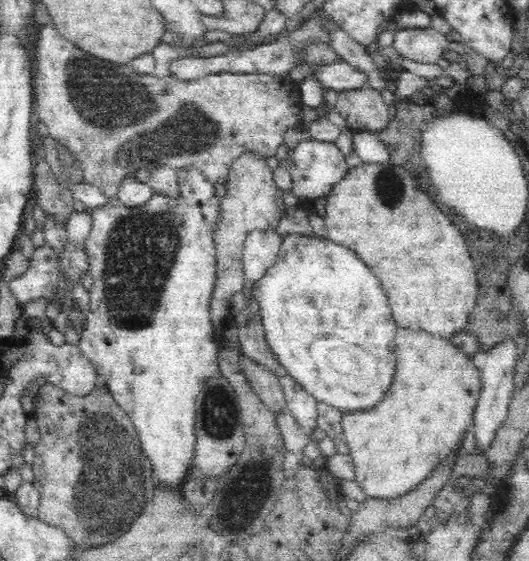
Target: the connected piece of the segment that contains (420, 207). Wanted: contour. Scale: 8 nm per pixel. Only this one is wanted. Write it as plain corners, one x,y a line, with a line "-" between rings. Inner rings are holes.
362,161
358,165
349,166
346,176
342,177
332,183
330,191
326,195
326,215
324,218
324,227
326,227
327,237
333,239
336,243
341,243
350,249
353,249
366,263
368,267
372,269
372,273
380,279
384,291
386,291
386,297
388,297
388,303
392,307
392,315
394,315
394,321
396,325
404,325
404,327
423,327
432,333
439,333
440,335
446,335
451,337
454,331
462,329
467,325
468,313
474,307
477,297
477,273
474,265
472,265
472,257
468,257
468,245
466,241
462,239
458,227
446,217
446,213
442,213
434,201
424,193
422,183
416,179
416,176
412,176
412,173
406,170
403,165
385,161

